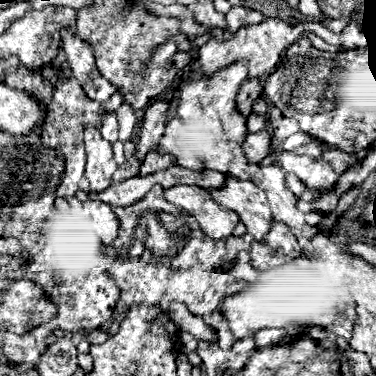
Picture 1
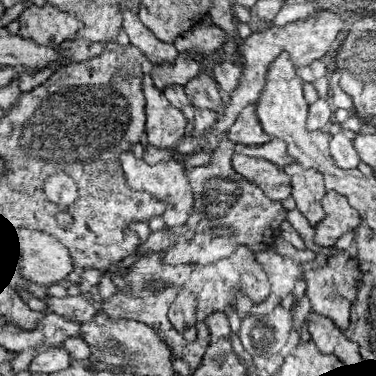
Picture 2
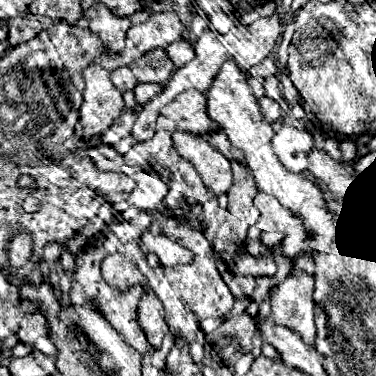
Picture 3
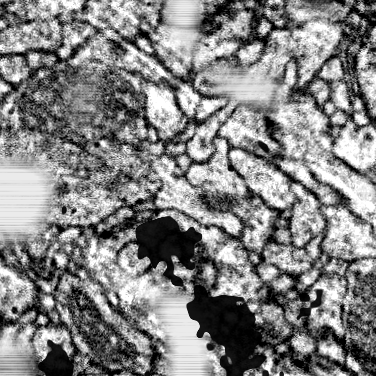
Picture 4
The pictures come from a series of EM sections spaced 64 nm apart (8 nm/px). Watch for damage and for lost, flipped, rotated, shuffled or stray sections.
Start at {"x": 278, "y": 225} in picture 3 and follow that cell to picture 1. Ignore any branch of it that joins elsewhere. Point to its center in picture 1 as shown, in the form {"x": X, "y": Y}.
{"x": 282, "y": 246}

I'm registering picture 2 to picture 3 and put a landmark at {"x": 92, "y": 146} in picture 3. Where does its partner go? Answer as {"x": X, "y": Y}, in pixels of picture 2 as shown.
{"x": 162, "y": 161}

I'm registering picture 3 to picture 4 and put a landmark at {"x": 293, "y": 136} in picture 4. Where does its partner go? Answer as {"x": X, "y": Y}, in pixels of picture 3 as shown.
{"x": 233, "y": 127}

